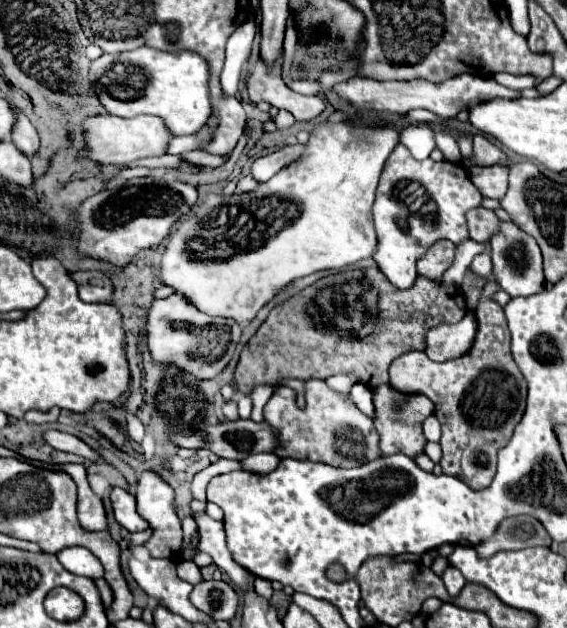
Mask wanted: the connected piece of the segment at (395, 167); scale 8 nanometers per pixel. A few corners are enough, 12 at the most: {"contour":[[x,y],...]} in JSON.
{"contour":[[397,145],[373,203],[373,259],[399,289],[441,239],[469,239],[467,169]]}

